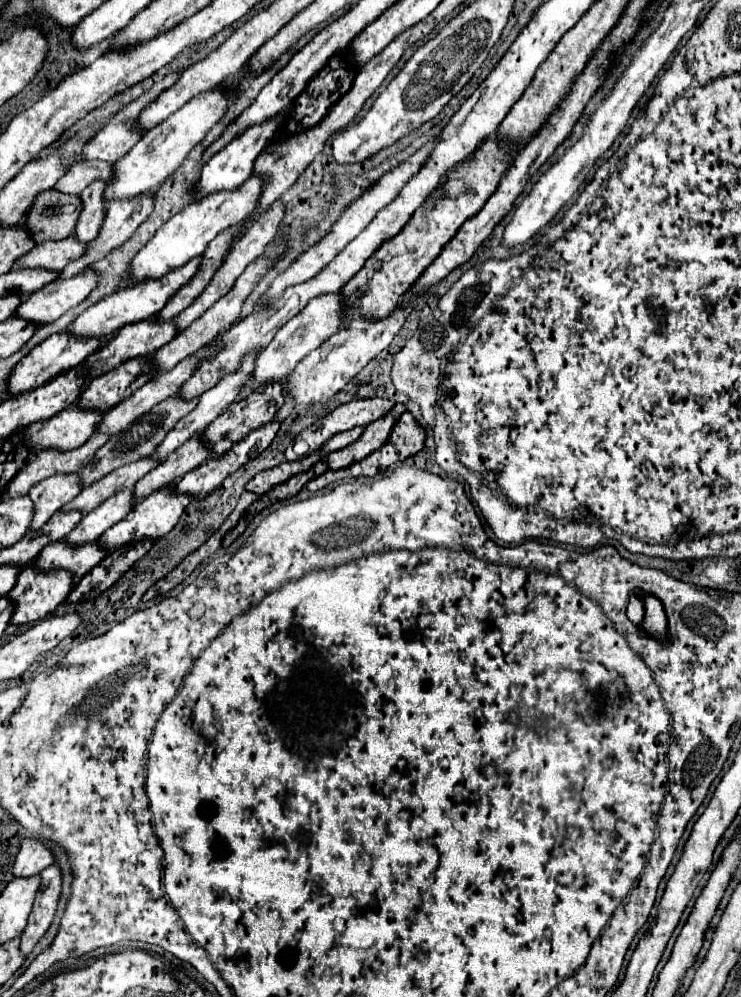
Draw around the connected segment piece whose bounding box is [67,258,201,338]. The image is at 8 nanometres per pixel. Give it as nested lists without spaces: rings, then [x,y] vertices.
[[[201,258],[189,260],[183,268],[169,272],[163,280],[145,280],[143,284],[135,284],[135,286],[127,286],[123,290],[117,290],[115,294],[109,294],[107,298],[103,298],[101,302],[93,304],[91,308],[87,308],[73,324],[69,324],[67,332],[75,338],[101,338],[101,336],[113,336],[119,328],[133,324],[133,322],[141,322],[145,318],[155,316],[165,304],[167,300],[183,286],[189,282],[189,278],[195,274],[197,266],[199,266]]]

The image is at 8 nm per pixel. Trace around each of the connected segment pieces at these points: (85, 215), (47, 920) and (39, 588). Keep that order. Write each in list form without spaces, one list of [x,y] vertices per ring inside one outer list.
[[[93,182],[89,184],[81,194],[81,202],[83,202],[83,212],[79,214],[73,238],[79,242],[89,242],[97,236],[99,232],[99,224],[103,224],[103,216],[105,216],[105,206],[103,206],[103,194],[105,190],[105,182]]]
[[[51,864],[49,868],[45,868],[41,872],[41,886],[35,896],[33,912],[29,916],[27,928],[21,934],[23,956],[27,956],[33,950],[35,942],[39,942],[39,938],[47,932],[47,928],[53,920],[53,914],[57,910],[59,894],[61,894],[61,870],[57,864]]]
[[[25,568],[19,572],[7,598],[13,604],[9,624],[25,624],[43,620],[71,592],[73,576],[69,572],[35,572]]]

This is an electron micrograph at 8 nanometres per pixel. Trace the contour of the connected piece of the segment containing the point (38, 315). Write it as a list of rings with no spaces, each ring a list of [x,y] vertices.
[[[85,270],[69,280],[55,280],[45,288],[23,298],[15,316],[31,320],[35,326],[51,324],[59,320],[69,308],[75,308],[95,288],[97,276],[93,270]]]

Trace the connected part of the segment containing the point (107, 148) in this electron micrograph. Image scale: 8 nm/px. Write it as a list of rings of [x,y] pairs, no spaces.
[[[179,72],[167,74],[163,80],[155,82],[149,92],[145,92],[143,96],[139,96],[137,100],[133,100],[131,104],[121,108],[117,114],[113,114],[107,120],[107,124],[103,124],[95,132],[91,142],[85,144],[83,160],[97,158],[97,160],[105,160],[105,162],[113,164],[115,160],[119,160],[119,156],[123,156],[123,152],[129,152],[135,146],[135,140],[139,140],[139,134],[133,132],[133,122],[139,116],[141,108],[145,108],[151,100],[155,100],[155,96],[159,96],[159,92],[173,86],[177,78],[179,78]]]

